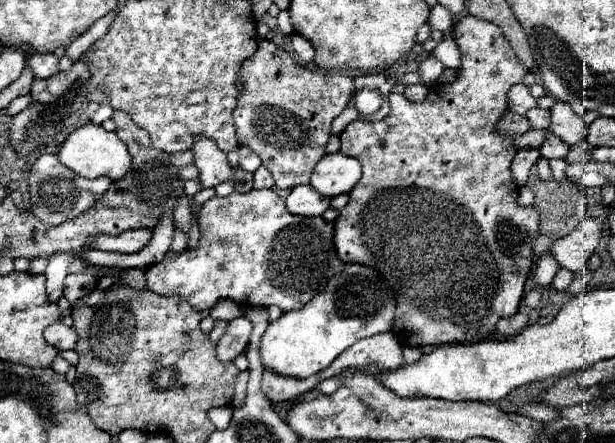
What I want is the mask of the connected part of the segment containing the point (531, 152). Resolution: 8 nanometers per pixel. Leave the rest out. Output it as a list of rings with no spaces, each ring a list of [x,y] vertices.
[[[520,149],[514,159],[512,159],[512,177],[516,181],[518,187],[524,187],[530,175],[532,165],[540,159],[540,151],[538,149]]]

